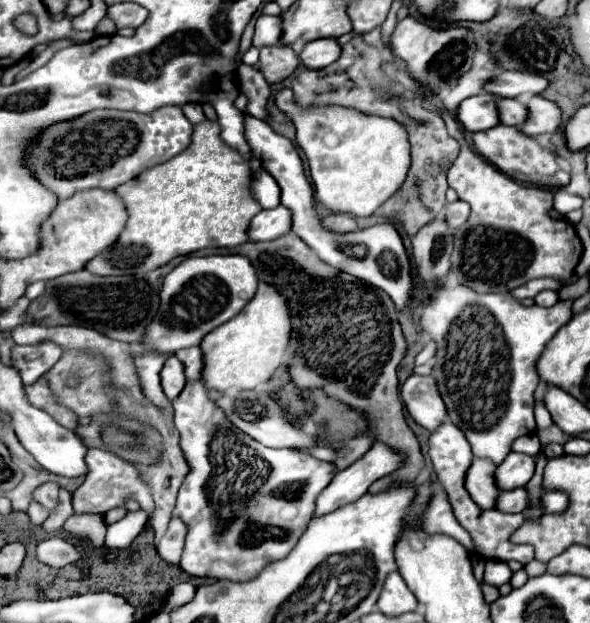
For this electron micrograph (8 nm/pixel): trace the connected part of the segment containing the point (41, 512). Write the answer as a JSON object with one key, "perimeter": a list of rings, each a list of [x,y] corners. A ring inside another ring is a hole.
{"perimeter":[[[33,500],[33,502],[29,504],[27,514],[29,514],[29,518],[31,518],[31,524],[43,524],[49,512],[47,512],[47,508],[45,508],[45,506],[41,506],[39,502],[35,502],[35,500]]]}

